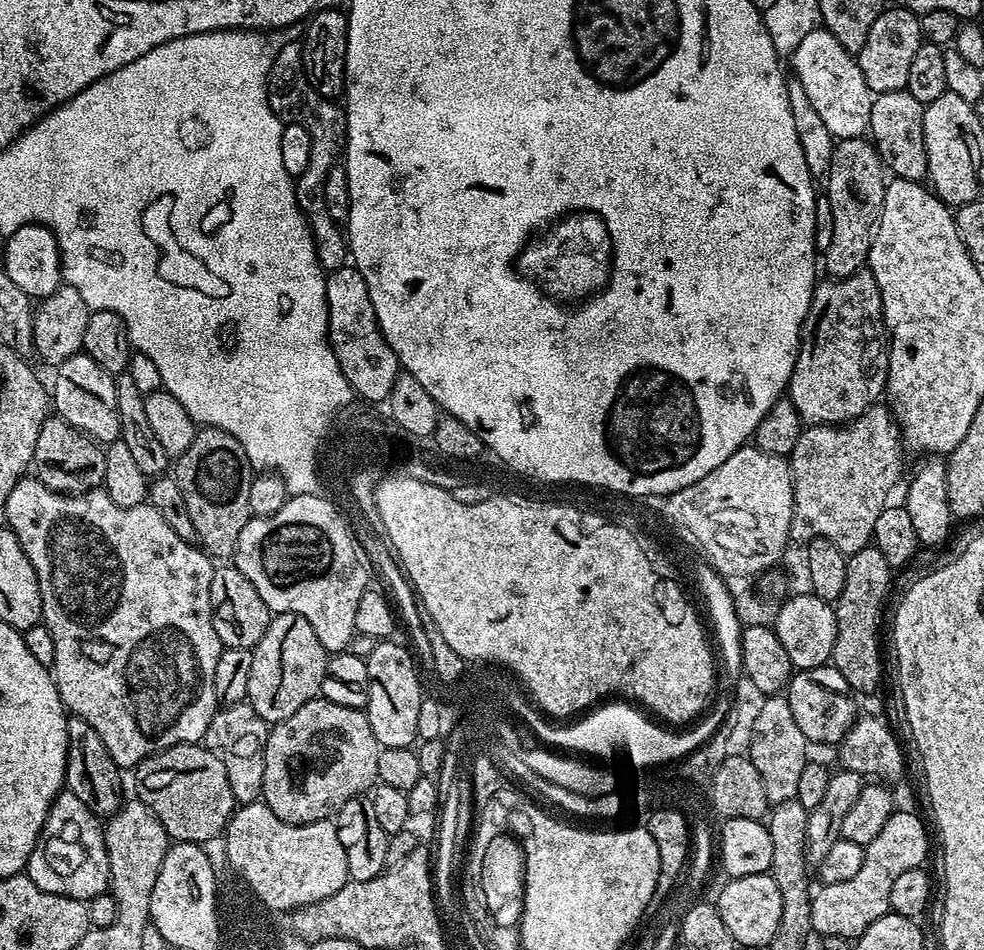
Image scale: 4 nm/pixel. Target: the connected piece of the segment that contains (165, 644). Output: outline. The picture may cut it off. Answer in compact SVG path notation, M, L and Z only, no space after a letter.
M22 478L16 483L14 490L10 490L10 498L6 498L6 514L3 519L18 538L26 558L30 558L30 566L34 566L34 574L38 578L44 611L42 623L50 630L50 638L54 638L54 679L65 709L71 715L82 718L90 722L90 726L94 726L98 738L102 738L106 750L110 750L110 758L114 758L114 762L121 770L135 769L136 765L141 764L148 756L172 748L176 744L201 743L214 714L218 711L214 674L222 651L212 621L210 582L214 564L208 553L195 543L178 538L178 534L174 534L174 530L170 530L170 526L162 522L162 514L158 514L158 510L147 502L123 508L114 506L114 502L110 502L107 492L103 490L79 494L52 492L35 478Z

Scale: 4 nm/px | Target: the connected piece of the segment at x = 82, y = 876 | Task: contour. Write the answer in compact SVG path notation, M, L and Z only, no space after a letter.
M62 790L54 798L40 837L28 856L26 875L34 882L34 886L38 886L38 890L46 890L50 894L85 902L91 902L95 896L105 895L109 891L110 881L104 830L101 817L92 813L86 802L78 798L78 794Z

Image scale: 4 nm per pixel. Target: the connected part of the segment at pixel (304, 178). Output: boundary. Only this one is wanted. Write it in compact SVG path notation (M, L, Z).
M285 42L282 50L278 50L272 59L268 75L268 105L279 118L280 123L306 126L312 139L312 157L308 171L295 177L296 197L304 217L308 219L308 228L312 232L314 250L318 254L318 262L325 273L345 267L350 260L350 249L341 225L326 210L324 201L324 179L328 169L337 163L336 155L341 155L346 144L346 112L331 99L320 96L312 88L304 69L304 50L299 43Z

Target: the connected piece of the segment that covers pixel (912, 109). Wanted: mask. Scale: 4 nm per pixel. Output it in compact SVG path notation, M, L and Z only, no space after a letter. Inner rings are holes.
M907 89L881 92L873 97L868 132L887 171L897 179L923 181L927 177L924 110L925 105L910 95Z

